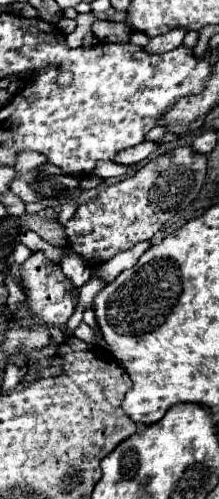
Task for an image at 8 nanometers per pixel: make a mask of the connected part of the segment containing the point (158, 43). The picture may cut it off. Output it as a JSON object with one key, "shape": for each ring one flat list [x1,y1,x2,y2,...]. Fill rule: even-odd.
{"shape":[[172,28,172,30,168,30,168,32,160,34,160,36,150,38,150,42,144,46,144,50,148,50,148,52,152,50,156,54,164,54,164,52,174,50,176,46,180,46,184,36,186,36,186,28]]}

